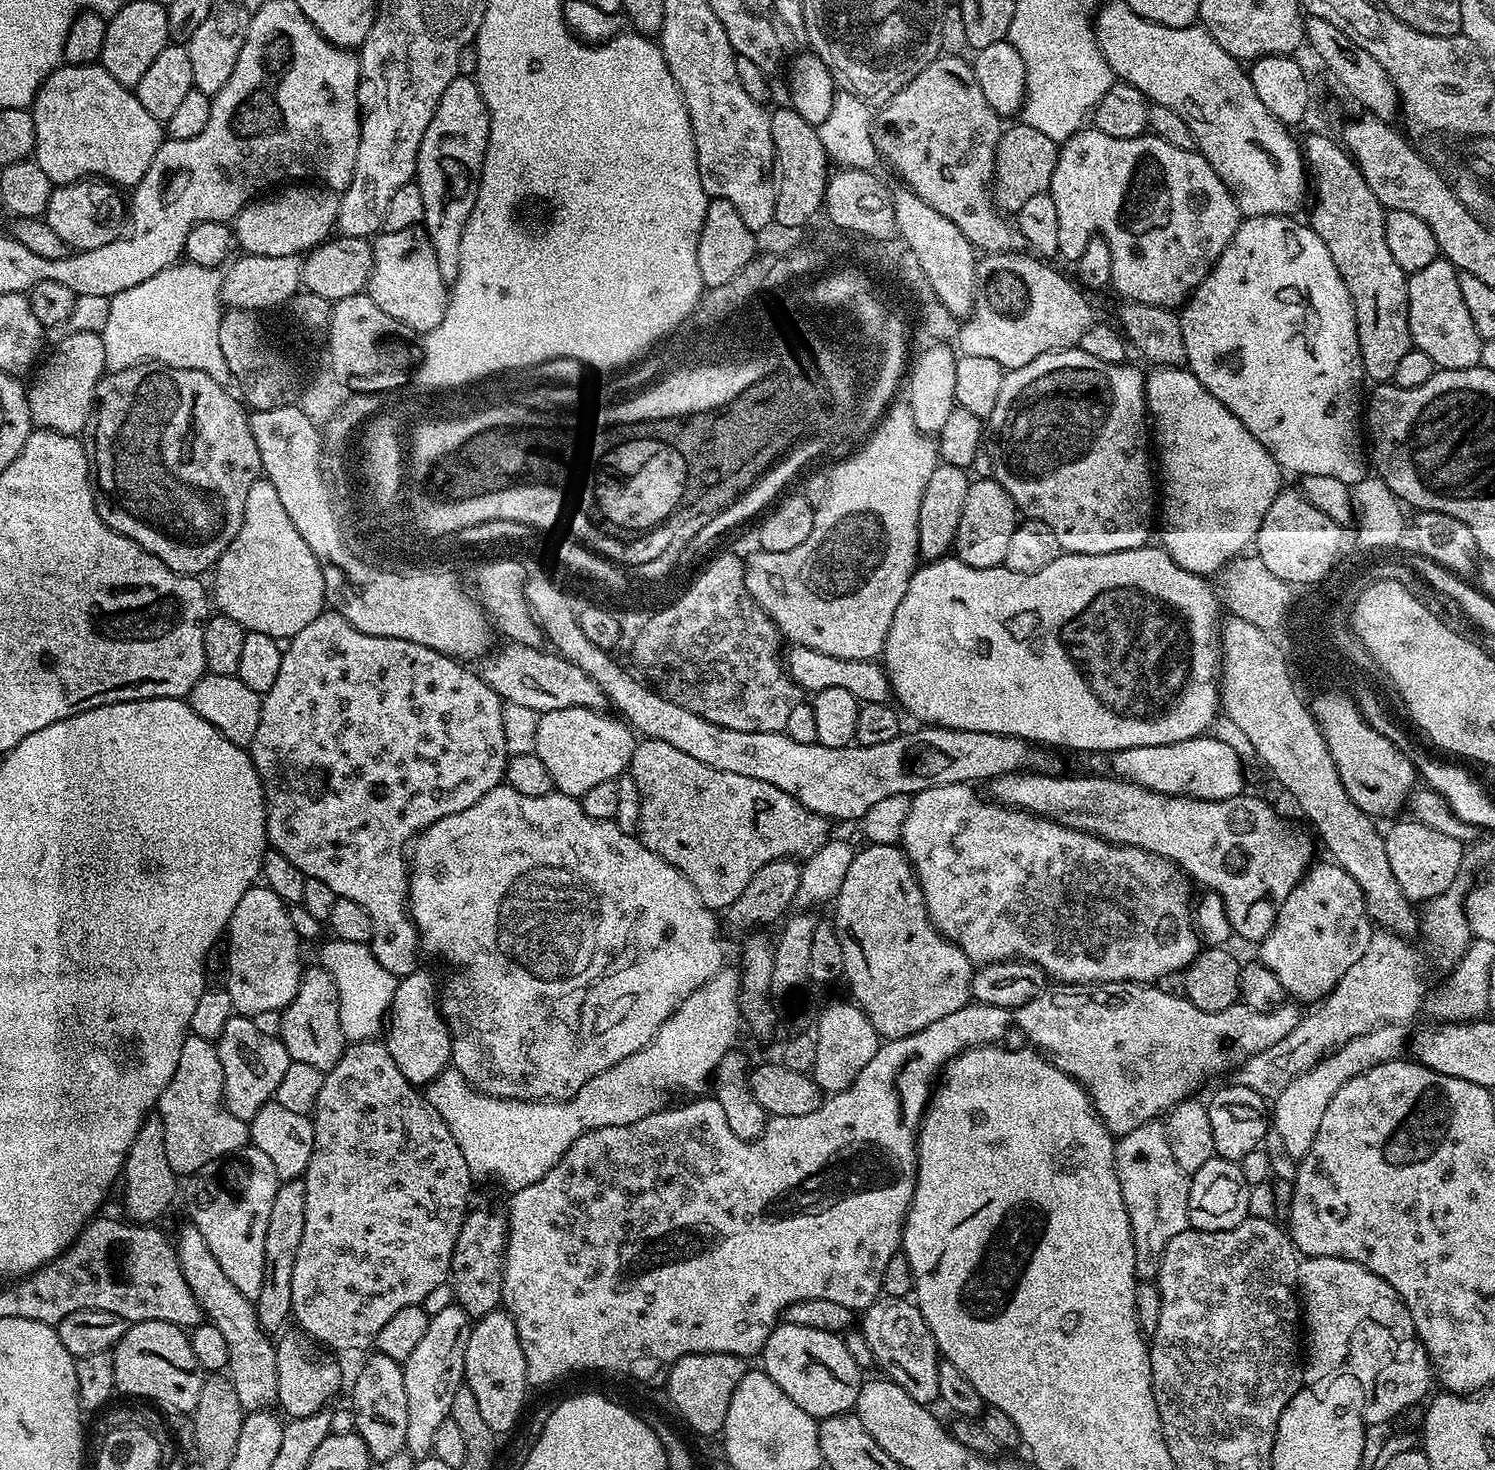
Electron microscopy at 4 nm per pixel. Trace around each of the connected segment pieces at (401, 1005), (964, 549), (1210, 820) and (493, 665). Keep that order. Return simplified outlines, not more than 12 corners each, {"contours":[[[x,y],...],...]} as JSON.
{"contours":[[[397,979],[386,1043],[413,1086],[449,1067],[438,980]],[[995,478],[966,490],[955,559],[1001,567],[1016,503]],[[1035,770],[1006,808],[1129,844],[1220,896],[1265,940],[1312,844],[1264,800],[1167,796]],[[511,642],[479,661],[501,701],[600,710],[586,670]]]}

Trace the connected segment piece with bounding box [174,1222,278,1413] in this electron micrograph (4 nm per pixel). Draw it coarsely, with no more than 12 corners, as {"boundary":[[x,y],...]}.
{"boundary":[[190,1222],[174,1235],[182,1276],[226,1338],[245,1413],[276,1404],[276,1346],[253,1301]]}

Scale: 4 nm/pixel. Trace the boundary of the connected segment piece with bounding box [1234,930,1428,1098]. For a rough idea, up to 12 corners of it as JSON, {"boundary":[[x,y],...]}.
{"boundary":[[1409,941],[1366,954],[1235,1083],[1275,1098],[1373,1028],[1408,1020],[1428,988]]}

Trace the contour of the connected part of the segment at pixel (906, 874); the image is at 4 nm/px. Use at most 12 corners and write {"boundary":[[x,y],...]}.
{"boundary":[[868,844],[830,916],[884,1040],[972,1000],[903,847]]}

